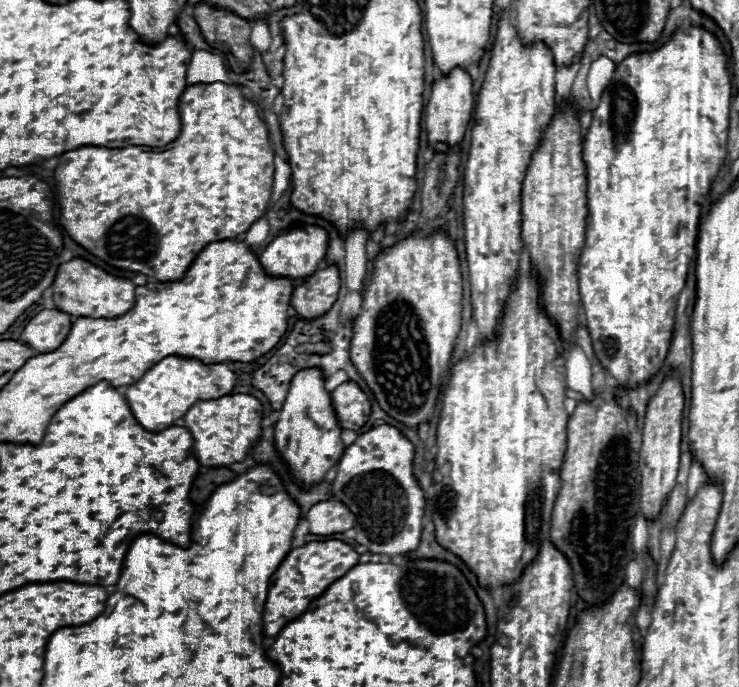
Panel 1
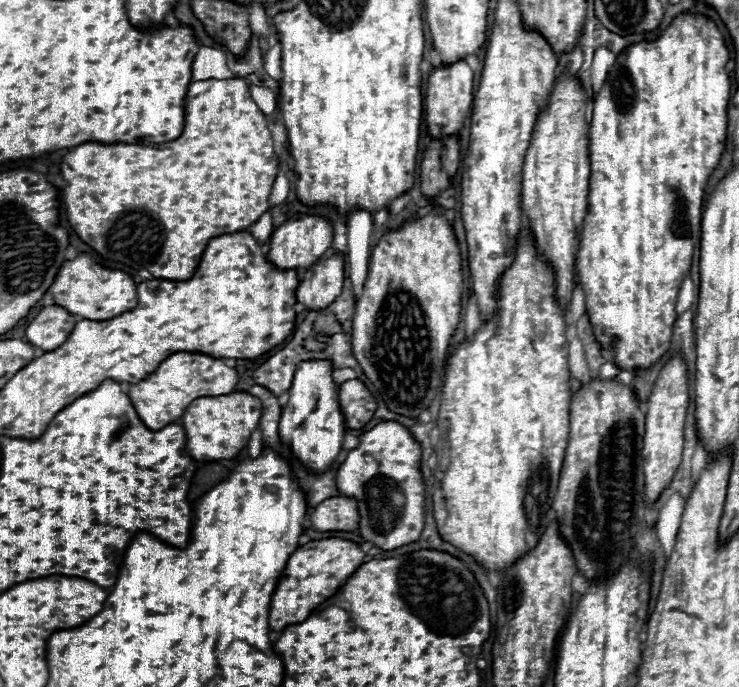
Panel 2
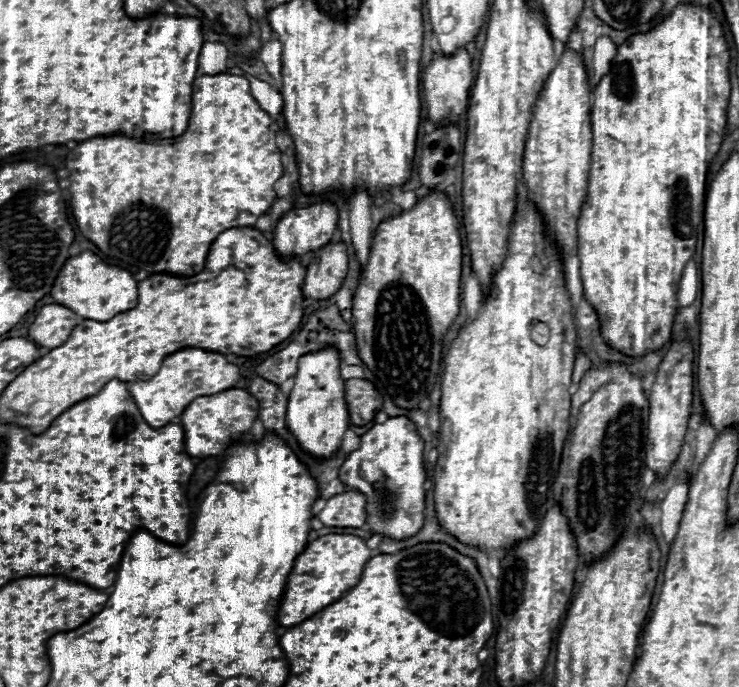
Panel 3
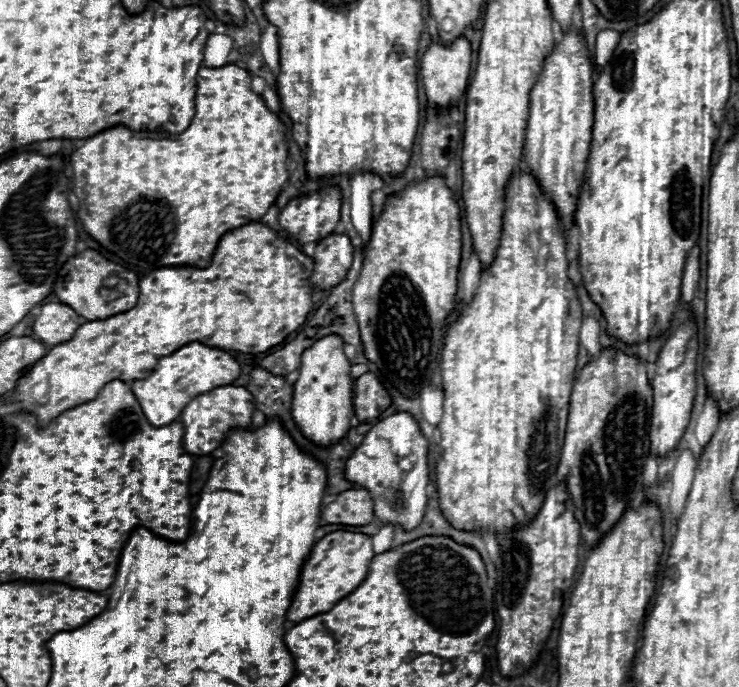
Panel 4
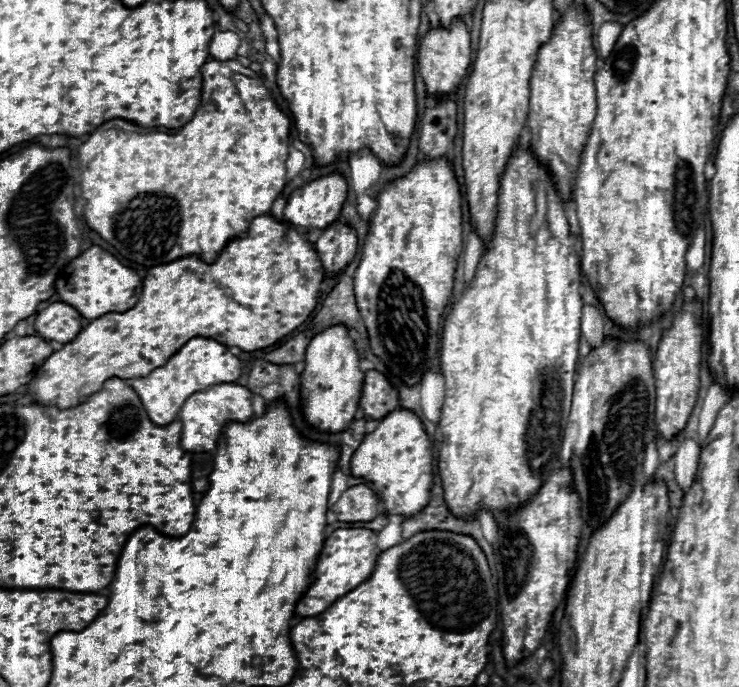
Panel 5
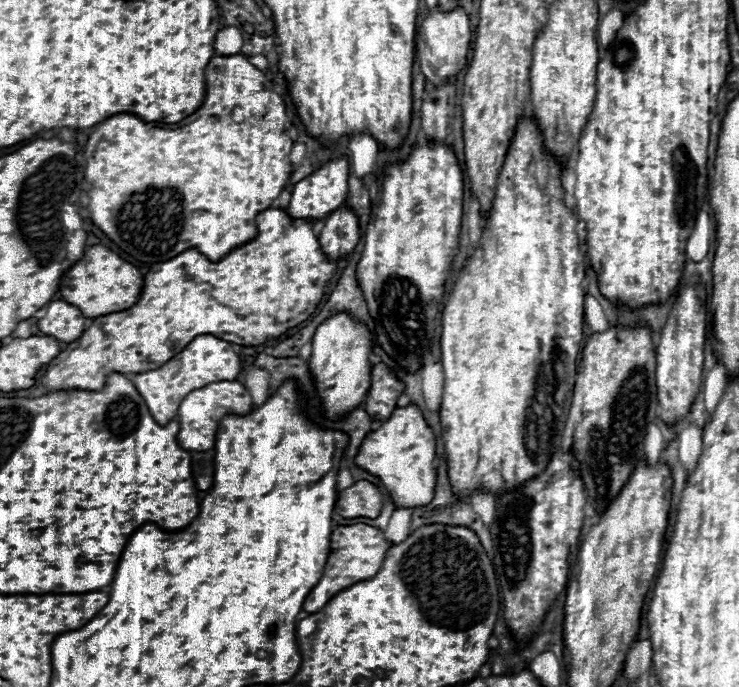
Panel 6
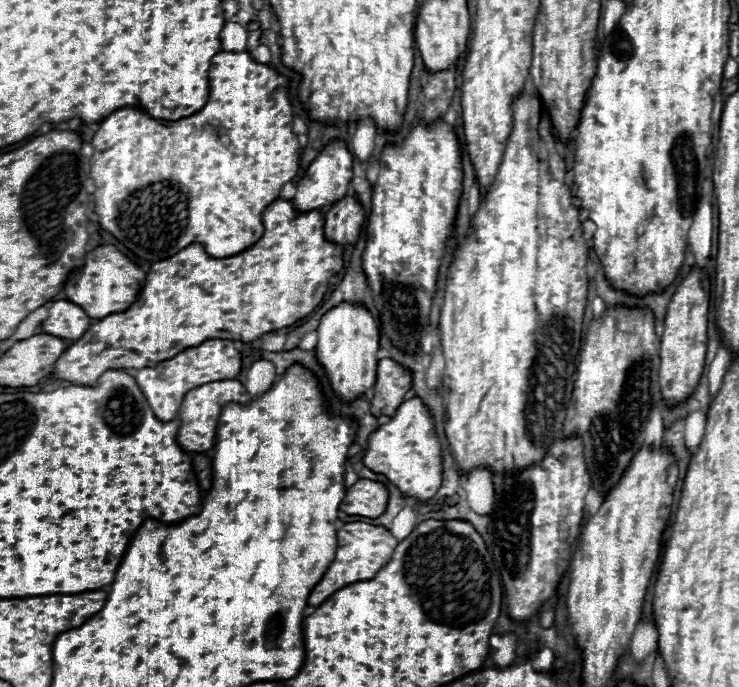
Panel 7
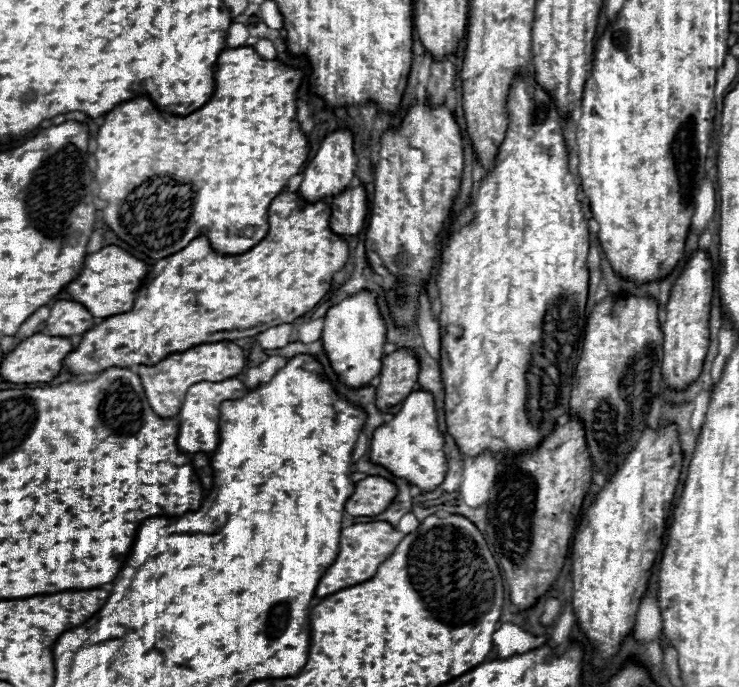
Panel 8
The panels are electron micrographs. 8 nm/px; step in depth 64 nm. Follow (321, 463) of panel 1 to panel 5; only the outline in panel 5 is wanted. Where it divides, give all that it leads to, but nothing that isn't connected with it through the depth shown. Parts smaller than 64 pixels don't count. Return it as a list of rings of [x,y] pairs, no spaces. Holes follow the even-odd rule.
[[[344,324],[330,326],[316,334],[306,348],[306,366],[302,372],[302,410],[306,422],[318,432],[346,430],[346,426],[358,412],[364,374],[366,372],[360,370],[356,340],[350,336]]]

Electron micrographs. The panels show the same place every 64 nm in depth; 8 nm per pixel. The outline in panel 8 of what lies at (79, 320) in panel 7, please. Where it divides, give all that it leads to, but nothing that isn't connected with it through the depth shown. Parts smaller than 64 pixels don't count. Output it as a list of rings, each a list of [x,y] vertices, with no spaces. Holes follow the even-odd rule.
[[[58,300],[52,306],[50,318],[46,320],[46,330],[50,336],[76,336],[84,334],[94,326],[94,316],[74,300]]]

